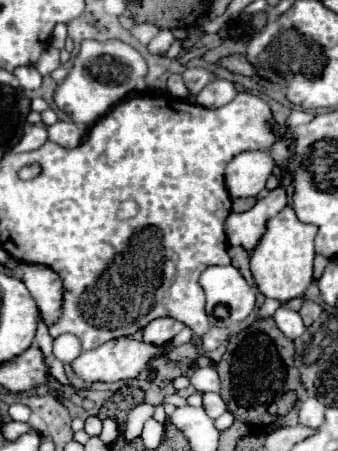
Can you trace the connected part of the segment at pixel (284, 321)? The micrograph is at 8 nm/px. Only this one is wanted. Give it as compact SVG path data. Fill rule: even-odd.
M278 309L274 313L274 319L276 319L276 325L278 329L288 337L288 339L296 339L300 337L306 327L302 323L302 317L296 313L296 311L290 311L290 309Z

